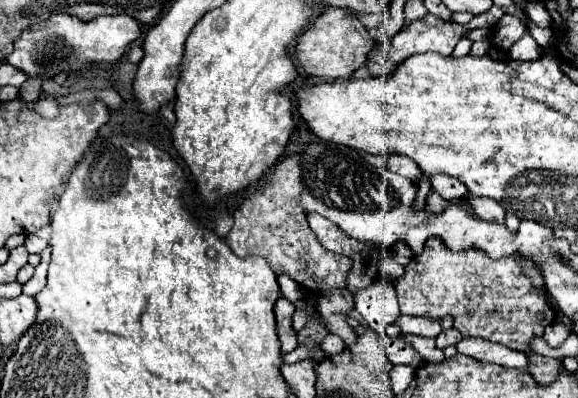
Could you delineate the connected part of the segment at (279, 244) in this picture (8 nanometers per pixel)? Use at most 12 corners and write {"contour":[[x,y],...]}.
{"contour":[[283,159],[233,213],[225,237],[309,291],[345,287],[351,259],[327,251]]}

